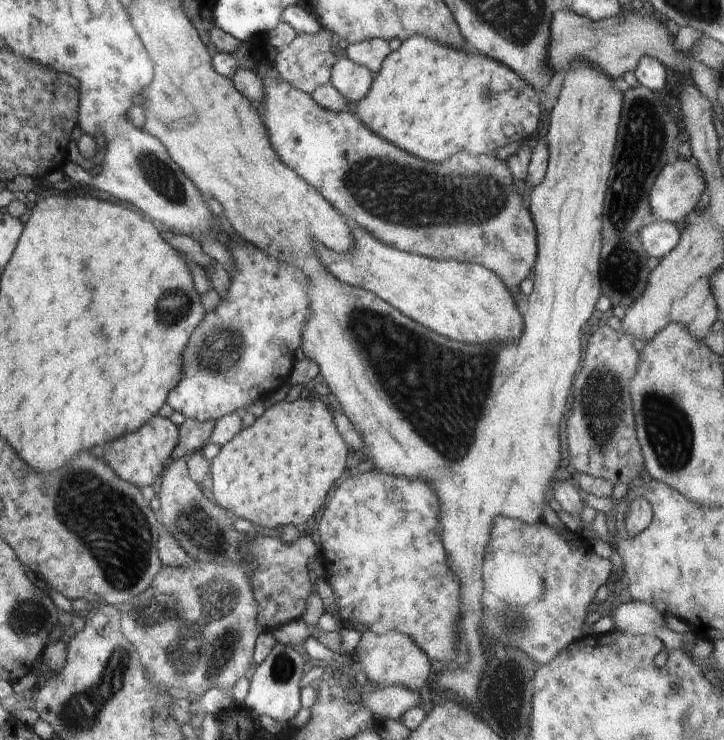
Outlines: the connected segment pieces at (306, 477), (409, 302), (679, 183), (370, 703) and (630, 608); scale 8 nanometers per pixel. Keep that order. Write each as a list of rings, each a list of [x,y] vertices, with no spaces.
[[[298,398],[294,402],[278,402],[270,406],[250,428],[244,428],[236,434],[211,460],[209,472],[212,475],[212,494],[214,500],[226,512],[235,518],[250,520],[254,525],[264,528],[281,526],[300,526],[310,518],[316,518],[314,512],[322,508],[328,490],[332,484],[346,475],[348,444],[342,440],[334,426],[334,416],[328,406],[312,398]]]
[[[344,219],[352,230],[352,252],[334,252],[312,240],[318,260],[338,280],[376,294],[408,318],[450,340],[468,344],[516,342],[524,332],[524,318],[506,285],[491,270],[457,260],[433,259],[396,250]]]
[[[678,158],[660,170],[652,185],[649,203],[652,209],[653,218],[660,222],[671,222],[677,224],[692,216],[697,210],[700,196],[706,187],[703,175],[699,171],[695,161],[686,158]]]
[[[385,686],[368,692],[362,691],[360,700],[378,720],[398,721],[406,714],[406,710],[418,707],[421,698],[418,692],[408,690],[404,686]]]
[[[632,600],[612,606],[609,614],[614,622],[614,629],[636,635],[656,636],[668,648],[682,650],[692,655],[695,642],[685,642],[683,635],[666,627],[664,616],[658,614],[650,604]]]

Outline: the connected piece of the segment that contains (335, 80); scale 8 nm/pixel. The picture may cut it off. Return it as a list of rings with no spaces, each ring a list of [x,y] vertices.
[[[347,57],[338,58],[332,67],[330,83],[340,94],[350,100],[350,103],[359,102],[370,90],[373,74],[362,64],[356,64]]]

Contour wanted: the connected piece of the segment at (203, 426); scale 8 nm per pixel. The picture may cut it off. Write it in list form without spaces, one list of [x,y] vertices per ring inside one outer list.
[[[186,417],[184,423],[178,427],[180,438],[171,454],[172,458],[176,460],[189,457],[191,453],[202,450],[210,441],[214,425],[215,420],[198,422],[198,420]]]

